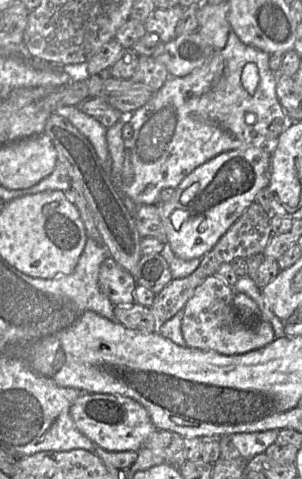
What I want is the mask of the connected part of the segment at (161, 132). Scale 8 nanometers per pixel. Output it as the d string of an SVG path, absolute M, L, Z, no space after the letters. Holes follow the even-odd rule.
M232 30L229 32L228 40L223 49L217 50L212 60L199 68L193 70L190 74L184 77L170 76L164 85L154 93L151 99L142 107L130 113L127 118L133 127L133 135L129 140L125 140L125 148L127 154L129 154L131 163L133 166L133 181L125 187L123 186L122 177L117 174L115 176L115 185L118 189L115 189L121 197L124 205L129 212L136 218L136 211L138 205L156 205L159 202L159 194L161 190L165 188L175 189L180 182L191 173L196 167L202 165L213 157L227 151L235 149L246 149L250 147L268 147L267 130L270 124L277 118L286 119L286 114L282 106L280 105L276 95L276 80L277 73L274 73L269 67L270 55L262 50L259 50L253 46L244 44L239 37ZM247 113L254 113L256 115L256 122L249 124L245 120Z

